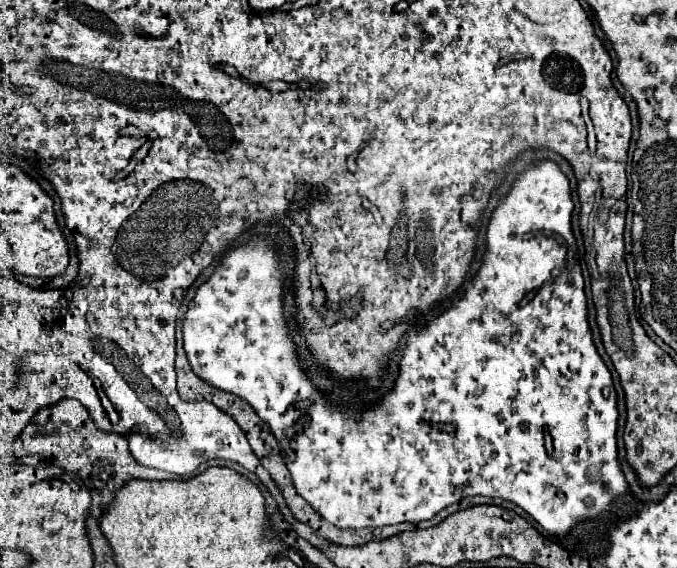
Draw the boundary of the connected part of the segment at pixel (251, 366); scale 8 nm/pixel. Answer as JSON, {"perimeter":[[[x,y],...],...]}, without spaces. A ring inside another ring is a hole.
{"perimeter":[[[541,159],[529,165],[523,173],[517,175],[515,183],[511,185],[511,191],[499,201],[495,207],[491,221],[487,225],[487,249],[483,255],[483,265],[477,271],[477,275],[471,279],[469,287],[463,291],[461,299],[453,303],[443,313],[431,317],[423,329],[419,329],[415,335],[409,337],[401,351],[399,361],[399,375],[395,379],[395,385],[391,391],[381,395],[377,401],[363,405],[359,397],[349,401],[333,401],[329,395],[319,391],[315,383],[311,383],[305,367],[301,365],[301,359],[297,355],[297,345],[293,343],[289,323],[285,319],[283,309],[283,275],[279,267],[279,245],[273,235],[251,235],[251,239],[235,249],[231,249],[221,263],[215,267],[211,277],[195,291],[195,297],[185,313],[182,323],[183,343],[185,353],[191,369],[195,375],[199,375],[205,383],[211,383],[217,389],[223,389],[231,395],[237,395],[239,399],[247,401],[255,413],[269,425],[271,433],[277,437],[281,449],[285,449],[283,461],[291,473],[293,485],[297,493],[329,523],[333,523],[339,529],[377,529],[397,523],[419,523],[435,517],[441,509],[447,505],[459,502],[465,497],[483,495],[491,499],[505,499],[521,507],[525,513],[529,513],[547,533],[551,533],[557,539],[565,539],[573,527],[599,519],[601,515],[609,515],[615,501],[625,499],[625,495],[631,495],[631,489],[625,481],[625,475],[621,471],[621,463],[617,457],[617,393],[613,387],[613,377],[597,353],[597,347],[593,343],[593,333],[589,327],[589,313],[587,313],[587,297],[583,291],[583,275],[581,267],[575,261],[575,255],[569,250],[577,250],[576,240],[571,228],[573,215],[573,199],[571,199],[571,185],[565,173],[559,169],[559,165],[551,159]],[[545,433],[553,439],[553,453],[547,453],[545,449]]]}

